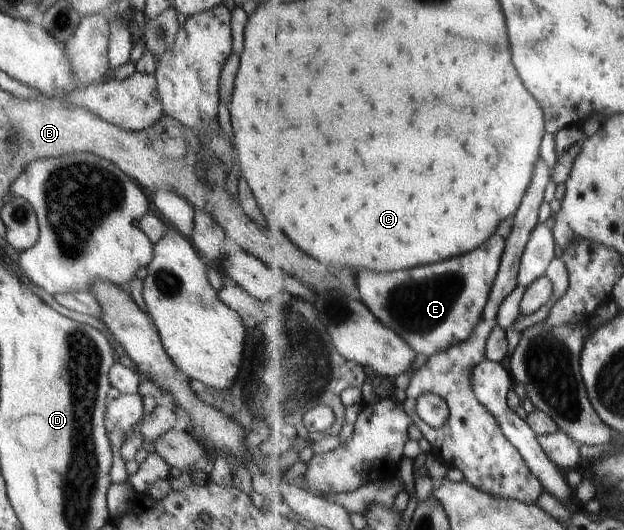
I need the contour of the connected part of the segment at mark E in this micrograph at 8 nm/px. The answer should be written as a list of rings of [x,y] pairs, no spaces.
[[[496,233],[480,249],[436,265],[422,265],[394,273],[362,269],[355,291],[372,313],[403,336],[414,351],[432,358],[468,341],[484,320],[484,311],[491,301],[507,245],[507,239]]]

